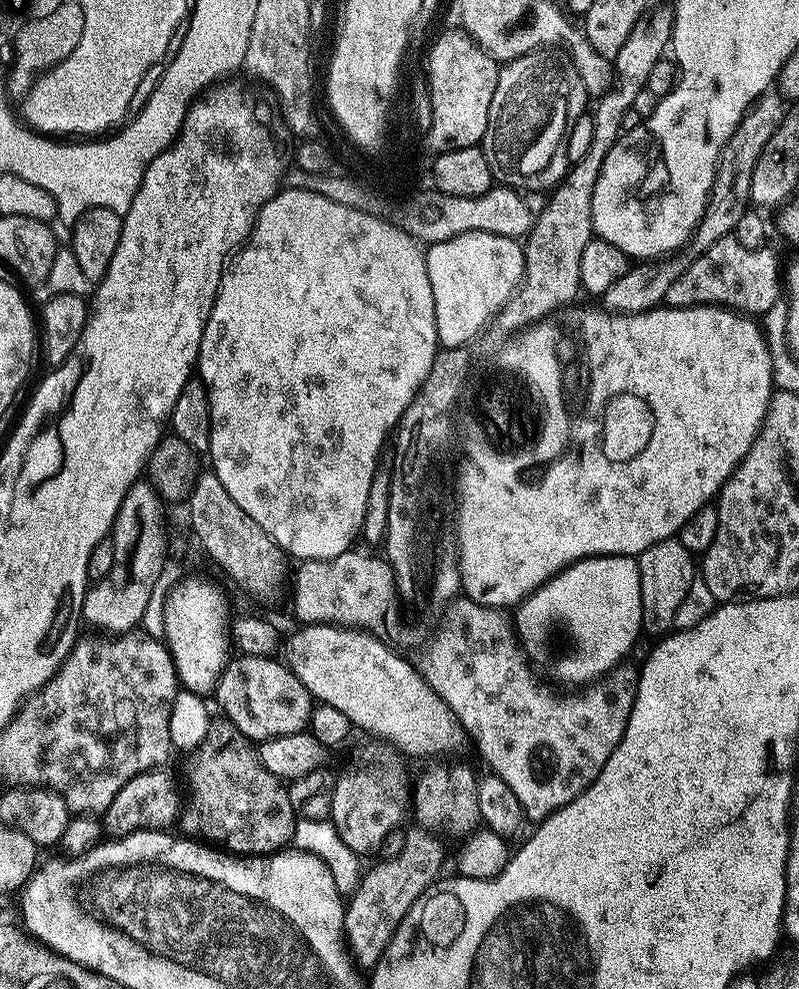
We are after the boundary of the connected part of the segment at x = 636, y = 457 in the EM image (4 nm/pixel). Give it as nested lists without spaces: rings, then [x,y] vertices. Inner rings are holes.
[[[699,304],[693,308],[669,308],[657,306],[649,312],[611,312],[597,306],[588,312],[581,322],[584,344],[588,352],[588,409],[578,423],[582,425],[580,440],[571,440],[570,450],[547,465],[544,477],[537,484],[519,484],[516,476],[502,476],[495,481],[496,488],[480,488],[486,483],[480,474],[456,476],[454,492],[454,535],[460,565],[460,586],[468,599],[484,604],[488,608],[501,610],[519,605],[521,600],[537,592],[553,576],[589,556],[630,556],[639,557],[650,546],[663,540],[673,539],[685,522],[699,508],[717,499],[720,488],[728,481],[745,453],[748,452],[760,423],[764,420],[768,399],[774,385],[769,370],[768,342],[761,325],[755,319],[726,308],[710,304]]]

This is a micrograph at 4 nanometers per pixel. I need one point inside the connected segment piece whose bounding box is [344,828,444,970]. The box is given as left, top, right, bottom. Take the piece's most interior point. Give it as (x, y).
(384, 895)

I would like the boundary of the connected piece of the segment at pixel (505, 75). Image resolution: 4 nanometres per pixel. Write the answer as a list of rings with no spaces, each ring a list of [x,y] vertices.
[[[535,50],[522,54],[516,60],[507,61],[501,67],[498,86],[494,98],[490,101],[490,118],[482,147],[486,162],[493,173],[504,176],[536,176],[552,160],[556,151],[561,151],[570,127],[570,117],[585,115],[587,104],[590,104],[588,92],[582,86],[575,65],[563,51]]]

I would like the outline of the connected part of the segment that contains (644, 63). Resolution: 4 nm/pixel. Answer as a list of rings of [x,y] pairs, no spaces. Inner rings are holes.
[[[637,22],[626,34],[622,50],[614,61],[614,87],[595,101],[596,112],[591,113],[594,122],[594,139],[590,150],[581,160],[571,165],[564,184],[557,186],[544,210],[533,221],[524,242],[524,276],[512,292],[507,303],[496,316],[496,323],[504,334],[512,334],[541,319],[543,314],[572,301],[581,291],[579,263],[582,251],[593,237],[592,198],[594,186],[600,177],[606,154],[621,139],[622,117],[637,103],[635,101],[648,86],[650,73],[660,60],[665,59],[672,42],[671,23],[644,24]]]

